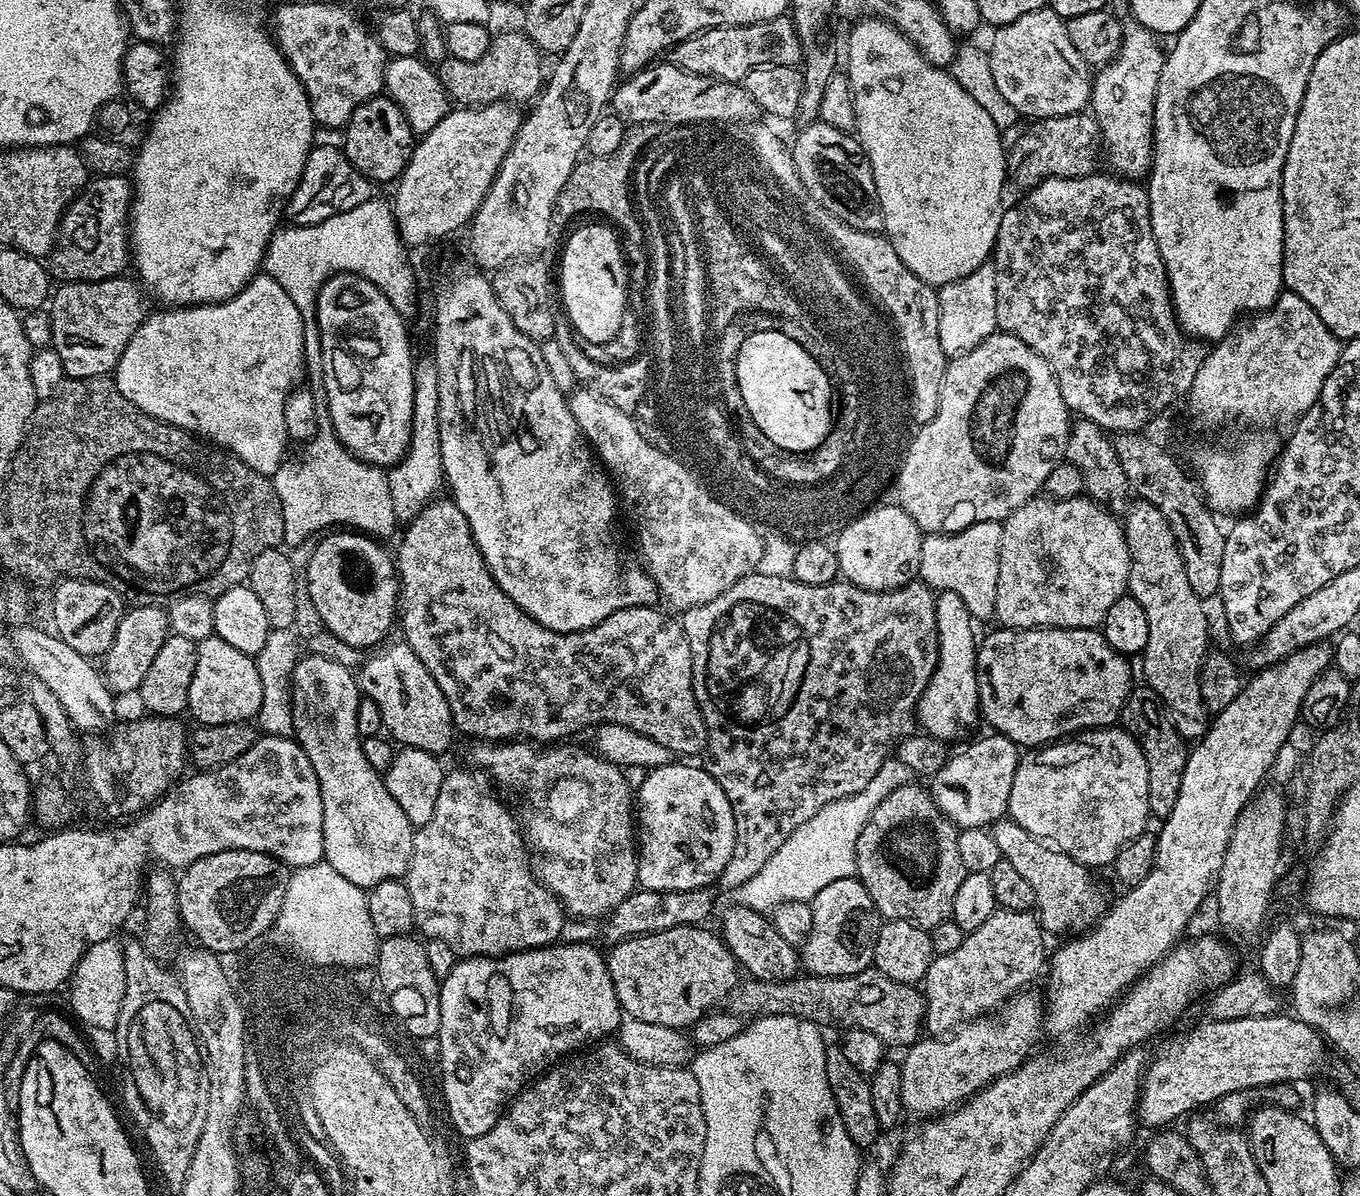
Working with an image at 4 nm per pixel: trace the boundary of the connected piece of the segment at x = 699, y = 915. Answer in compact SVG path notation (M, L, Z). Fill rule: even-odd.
M715 887L695 888L689 892L655 892L649 888L640 888L632 892L618 906L608 913L604 924L605 945L618 944L629 936L645 936L654 932L668 930L674 926L697 926L705 923L704 919L712 912L716 904Z

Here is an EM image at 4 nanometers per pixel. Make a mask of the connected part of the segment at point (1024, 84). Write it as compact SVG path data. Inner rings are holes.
M1045 6L1030 14L1022 14L1022 18L1014 22L1001 24L993 32L996 33L992 36L992 45L987 45L986 51L995 85L1021 117L1040 120L1051 116L1083 113L1089 107L1092 99L1090 65L1082 58L1074 42L1070 42L1067 23L1059 14Z

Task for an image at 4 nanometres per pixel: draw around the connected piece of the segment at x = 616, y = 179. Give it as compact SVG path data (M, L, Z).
M641 124L633 127L625 135L622 146L618 146L618 150L614 150L614 154L588 156L581 159L574 166L570 178L566 178L566 186L562 186L560 196L556 200L556 212L564 216L576 216L579 212L601 212L602 215L609 216L613 220L611 223L624 236L636 234L636 223L633 223L632 213L628 209L628 199L625 195L628 166L631 164L632 157L636 155L636 150L647 149L653 143L651 140L659 132L662 132L659 124Z

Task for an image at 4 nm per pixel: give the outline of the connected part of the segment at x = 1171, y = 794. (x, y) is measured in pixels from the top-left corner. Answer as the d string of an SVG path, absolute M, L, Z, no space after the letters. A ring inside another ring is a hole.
M1147 686L1133 687L1120 711L1119 723L1138 742L1146 758L1146 794L1148 810L1157 821L1163 822L1178 806L1178 790L1182 790L1182 774L1186 770L1189 745L1176 728L1175 719L1170 715L1156 691Z

